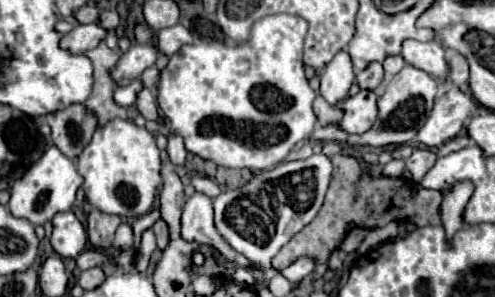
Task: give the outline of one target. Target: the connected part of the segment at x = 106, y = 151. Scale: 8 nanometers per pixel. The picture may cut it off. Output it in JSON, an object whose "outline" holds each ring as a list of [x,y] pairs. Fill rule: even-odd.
{"outline":[[[119,117],[99,127],[77,159],[77,171],[83,177],[87,201],[103,213],[127,217],[129,221],[151,209],[161,185],[159,167],[161,159],[153,133],[145,127],[137,127],[129,119]]]}

